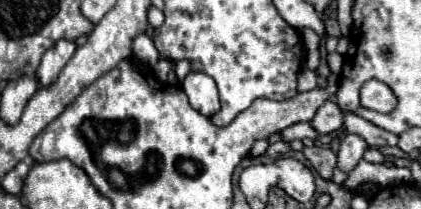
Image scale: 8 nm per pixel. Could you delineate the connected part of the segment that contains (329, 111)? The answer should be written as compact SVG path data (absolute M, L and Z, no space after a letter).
M329 99L319 107L317 115L311 119L311 125L317 133L333 133L343 127L343 111L333 99Z

